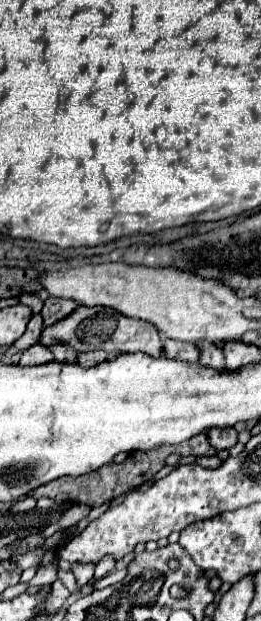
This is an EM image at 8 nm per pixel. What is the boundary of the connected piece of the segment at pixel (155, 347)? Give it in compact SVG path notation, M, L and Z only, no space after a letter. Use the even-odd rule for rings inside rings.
M77 307L75 313L71 313L71 317L67 317L67 321L59 321L59 325L51 325L51 327L43 329L39 343L49 347L49 345L61 341L79 353L101 349L101 351L111 353L113 357L123 355L123 353L135 353L135 351L143 351L151 357L163 355L163 343L159 339L157 329L151 323L123 317L123 315L117 315L115 311L99 311L97 315L93 315L93 313L95 313L93 307Z

